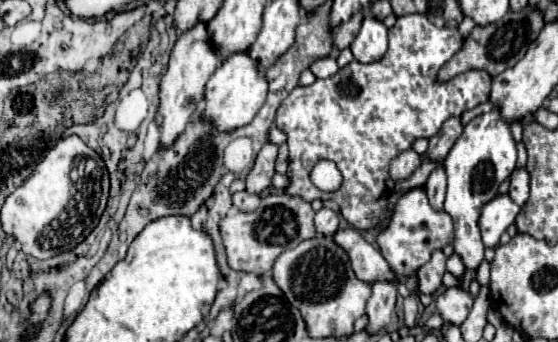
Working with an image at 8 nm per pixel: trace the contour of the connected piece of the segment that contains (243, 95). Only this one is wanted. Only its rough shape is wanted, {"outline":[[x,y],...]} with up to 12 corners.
{"outline":[[230,54],[206,84],[220,132],[256,116],[268,92],[258,60]]}

